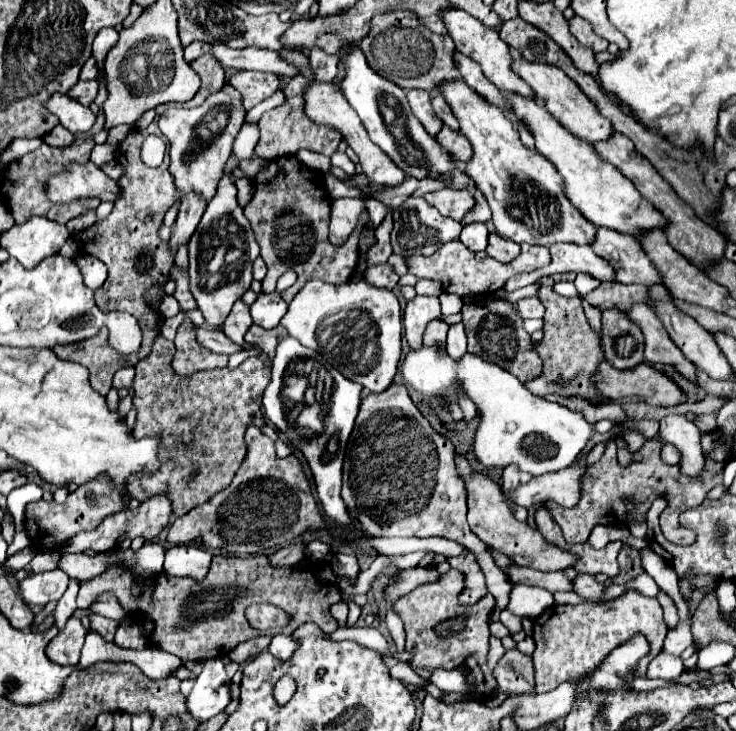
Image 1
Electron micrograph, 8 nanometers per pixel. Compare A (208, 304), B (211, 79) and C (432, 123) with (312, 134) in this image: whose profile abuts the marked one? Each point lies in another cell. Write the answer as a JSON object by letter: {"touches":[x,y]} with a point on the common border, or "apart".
{"A":{"touches":[258,138]},"B":"apart","C":"apart"}

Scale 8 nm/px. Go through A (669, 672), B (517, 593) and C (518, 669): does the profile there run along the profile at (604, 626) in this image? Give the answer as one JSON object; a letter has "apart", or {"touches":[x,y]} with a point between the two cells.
{"A":{"touches":[650,661]},"B":{"touches":[543,611]},"C":{"touches":[534,673]}}

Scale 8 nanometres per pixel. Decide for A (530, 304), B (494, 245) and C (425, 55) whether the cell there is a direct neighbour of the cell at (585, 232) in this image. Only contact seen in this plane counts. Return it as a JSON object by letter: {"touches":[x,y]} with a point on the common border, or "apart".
{"A":"apart","B":{"touches":[507,237]},"C":{"touches":[443,81]}}

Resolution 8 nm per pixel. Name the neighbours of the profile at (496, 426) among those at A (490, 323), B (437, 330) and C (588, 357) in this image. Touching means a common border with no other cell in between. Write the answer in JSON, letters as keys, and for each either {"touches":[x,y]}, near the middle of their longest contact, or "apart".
{"A":{"touches":[497,364]},"B":{"touches":[434,343]},"C":{"touches":[531,391]}}

